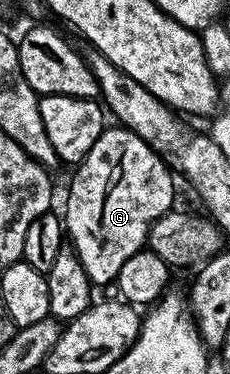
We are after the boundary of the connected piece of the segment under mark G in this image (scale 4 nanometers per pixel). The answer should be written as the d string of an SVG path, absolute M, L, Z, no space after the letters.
M103 128L92 151L73 170L64 212L65 236L94 287L117 281L120 267L147 244L156 219L175 208L175 174L162 154L131 129L110 128Z

